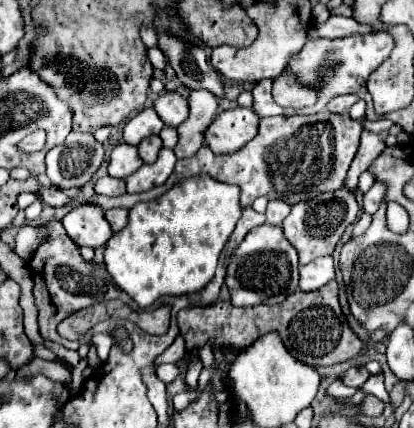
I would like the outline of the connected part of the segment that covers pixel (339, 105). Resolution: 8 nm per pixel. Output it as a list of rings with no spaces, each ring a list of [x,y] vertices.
[[[339,95],[339,97],[331,99],[327,107],[329,107],[331,113],[347,113],[351,109],[351,105],[357,103],[357,101],[359,101],[357,95]]]

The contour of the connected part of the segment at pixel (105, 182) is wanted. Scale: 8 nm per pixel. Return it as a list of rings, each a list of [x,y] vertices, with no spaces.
[[[101,177],[95,183],[95,193],[107,195],[107,197],[117,197],[125,193],[125,179],[115,179],[115,177]]]

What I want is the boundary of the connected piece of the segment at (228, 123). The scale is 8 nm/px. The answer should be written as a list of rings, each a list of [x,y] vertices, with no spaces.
[[[227,109],[215,117],[205,131],[205,141],[213,151],[231,153],[249,143],[257,135],[259,115],[253,109]]]

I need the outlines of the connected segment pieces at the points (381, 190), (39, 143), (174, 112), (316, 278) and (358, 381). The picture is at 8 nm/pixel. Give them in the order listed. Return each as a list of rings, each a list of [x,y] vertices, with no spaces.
[[[375,183],[375,185],[365,193],[365,197],[363,197],[363,211],[369,213],[369,215],[373,215],[373,213],[379,209],[379,205],[381,205],[383,195],[385,195],[385,187],[383,187],[381,183]]]
[[[37,129],[35,133],[27,135],[27,137],[21,141],[19,147],[21,147],[25,153],[33,153],[33,151],[43,149],[43,145],[45,145],[45,131],[43,131],[43,129]]]
[[[163,93],[157,101],[155,101],[155,111],[159,115],[159,119],[169,125],[169,127],[177,127],[181,125],[187,115],[189,115],[189,105],[187,99],[179,93]]]
[[[319,257],[313,263],[299,267],[299,273],[301,273],[299,289],[301,291],[317,291],[335,277],[333,259],[331,257]]]
[[[351,367],[345,375],[343,375],[343,383],[351,385],[351,387],[363,387],[363,383],[371,377],[371,373],[365,367]]]

